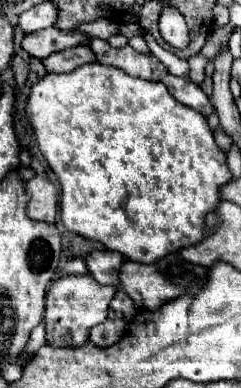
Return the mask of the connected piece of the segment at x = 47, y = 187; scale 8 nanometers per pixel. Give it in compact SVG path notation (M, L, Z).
M34 176L32 180L26 182L26 194L28 194L28 206L26 214L32 220L42 220L42 222L54 222L56 220L56 188L48 178Z

